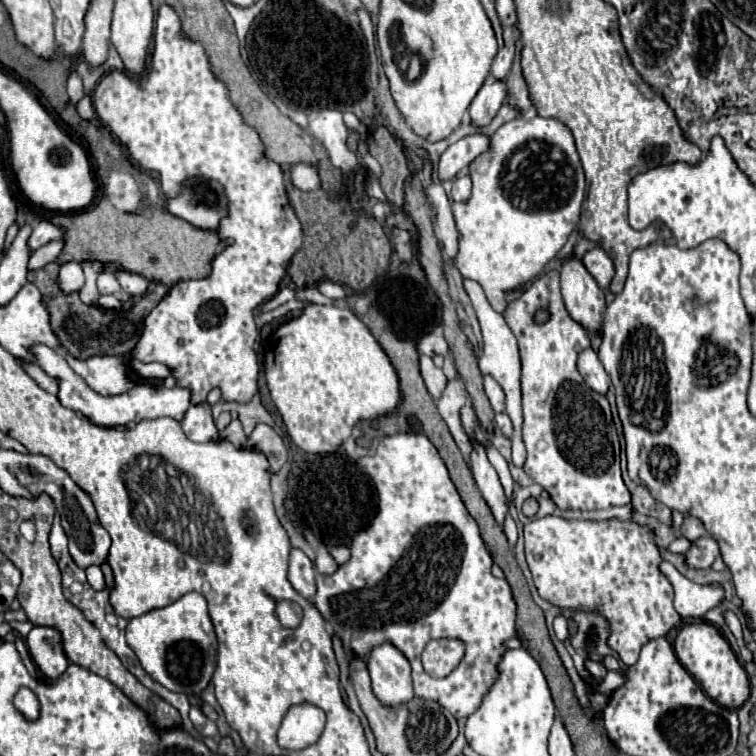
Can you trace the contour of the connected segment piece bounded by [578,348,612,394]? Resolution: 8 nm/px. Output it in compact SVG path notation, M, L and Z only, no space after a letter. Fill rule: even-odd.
M592 348L580 352L580 356L578 356L578 370L580 370L580 374L584 376L584 380L586 380L586 384L590 388L594 388L600 394L608 394L608 388L612 384L610 376L608 376L606 368L600 364L598 354Z

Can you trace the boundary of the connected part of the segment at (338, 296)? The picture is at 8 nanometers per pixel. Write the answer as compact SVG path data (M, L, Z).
M330 280L320 282L320 284L318 284L318 290L320 290L324 296L328 296L330 300L342 300L342 298L348 296L348 291L344 285L330 282Z

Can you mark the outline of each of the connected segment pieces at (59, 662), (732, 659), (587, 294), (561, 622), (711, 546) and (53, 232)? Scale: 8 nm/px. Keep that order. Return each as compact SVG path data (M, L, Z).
M34 626L26 638L34 664L48 676L60 678L68 668L68 656L62 648L62 636L56 628Z
M694 620L690 624L684 624L674 640L674 652L682 666L696 678L696 682L702 686L708 698L712 698L716 704L724 708L740 708L748 696L750 696L750 682L746 670L736 660L736 654L732 652L728 640L720 634L720 630L704 620Z
M574 252L560 268L560 286L570 316L590 332L600 330L602 312L606 308L604 292Z
M562 614L556 616L556 620L554 620L554 632L556 632L558 640L562 640L562 642L566 642L566 640L570 638L570 634L568 634L568 624L566 624L566 618L564 618Z
M702 536L696 542L692 542L692 548L686 552L686 562L692 568L710 568L718 556L720 548L716 540L712 540L710 536Z
M38 220L38 222L34 222L28 246L32 250L36 250L36 248L40 248L52 240L60 240L60 238L64 238L64 230L60 226L52 224L50 220Z

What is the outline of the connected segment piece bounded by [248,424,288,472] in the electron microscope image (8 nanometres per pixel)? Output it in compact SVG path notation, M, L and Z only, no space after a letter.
M256 424L256 428L252 430L252 434L248 438L248 448L262 450L268 456L270 472L278 470L288 458L288 450L286 450L280 434L268 424Z

